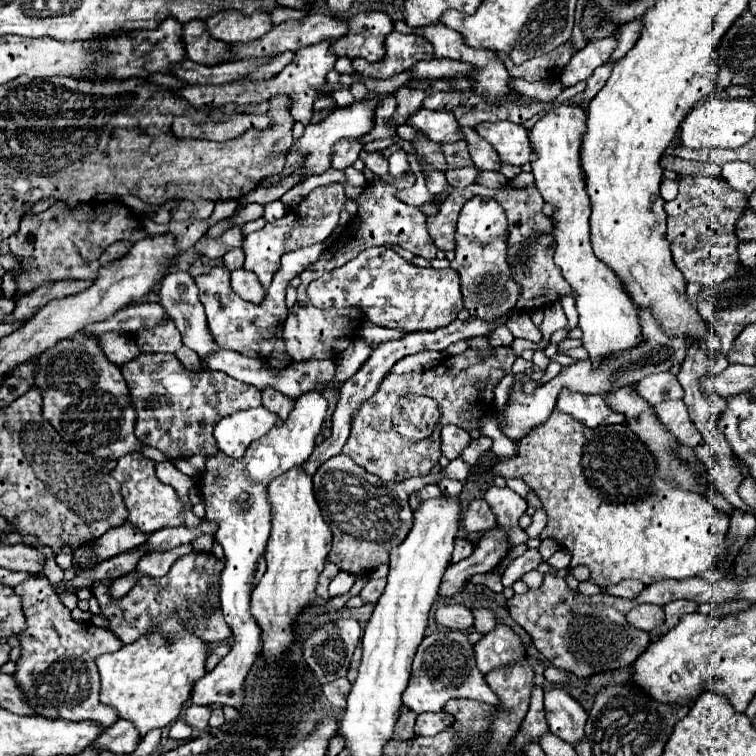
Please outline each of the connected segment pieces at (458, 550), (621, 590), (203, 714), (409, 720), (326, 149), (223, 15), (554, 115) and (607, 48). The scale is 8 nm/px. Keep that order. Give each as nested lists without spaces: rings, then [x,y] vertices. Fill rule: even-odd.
[[[456,538],[456,548],[454,548],[454,556],[452,556],[452,562],[460,562],[460,560],[464,560],[464,558],[468,558],[470,554],[472,554],[472,550],[474,550],[474,544],[472,542],[468,542],[468,540],[464,540],[464,538]]]
[[[626,580],[626,582],[620,582],[618,586],[606,586],[602,590],[606,594],[620,596],[620,598],[636,598],[644,590],[644,584],[642,582],[636,582],[636,580]]]
[[[190,706],[186,712],[184,712],[184,720],[186,724],[190,724],[194,730],[204,730],[208,728],[208,718],[212,714],[212,708],[210,706]]]
[[[402,714],[392,732],[394,740],[412,740],[414,738],[414,714]]]
[[[370,94],[374,100],[372,102],[354,102],[348,108],[336,108],[326,120],[322,120],[320,124],[310,124],[304,130],[304,136],[294,144],[294,150],[298,150],[300,154],[304,154],[304,166],[306,168],[306,176],[312,174],[320,174],[324,170],[330,168],[330,158],[332,158],[332,144],[342,140],[342,138],[362,138],[364,134],[368,134],[374,128],[374,112],[376,106],[380,102],[380,98],[376,94]]]
[[[226,10],[210,16],[206,20],[208,32],[228,44],[236,42],[250,42],[264,36],[268,30],[274,28],[270,12],[254,12],[250,16],[240,14],[238,10]]]
[[[562,104],[550,110],[528,132],[538,160],[532,162],[532,174],[542,198],[556,208],[554,218],[554,262],[562,270],[564,280],[572,286],[576,296],[576,310],[580,314],[578,328],[582,330],[582,346],[590,358],[604,358],[616,350],[628,350],[640,342],[640,322],[636,320],[636,306],[624,294],[620,280],[608,266],[604,266],[590,246],[590,212],[588,192],[584,190],[584,170],[580,170],[580,138],[584,136],[586,112],[580,106]]]
[[[604,38],[604,40],[586,44],[586,48],[582,48],[570,58],[568,66],[564,66],[564,72],[560,72],[560,78],[558,78],[560,84],[568,88],[582,80],[588,80],[588,76],[610,58],[616,44],[618,44],[616,38]]]

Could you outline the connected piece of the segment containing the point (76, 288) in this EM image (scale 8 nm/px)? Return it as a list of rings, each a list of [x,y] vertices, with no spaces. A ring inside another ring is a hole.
[[[64,280],[64,282],[46,282],[44,286],[36,288],[34,292],[20,296],[16,300],[16,308],[12,314],[8,314],[8,318],[4,318],[2,322],[26,322],[30,320],[42,306],[46,306],[48,302],[56,300],[56,298],[66,298],[70,294],[78,294],[84,288],[92,286],[92,282],[84,282],[84,280]]]

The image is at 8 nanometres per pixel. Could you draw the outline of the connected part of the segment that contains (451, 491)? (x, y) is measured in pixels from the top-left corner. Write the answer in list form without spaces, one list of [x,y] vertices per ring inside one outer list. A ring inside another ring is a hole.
[[[442,478],[442,480],[438,480],[438,486],[440,486],[442,494],[446,494],[446,496],[458,496],[462,492],[462,482],[454,480],[454,478]]]

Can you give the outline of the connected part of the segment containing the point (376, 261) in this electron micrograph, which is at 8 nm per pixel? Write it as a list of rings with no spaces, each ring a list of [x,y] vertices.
[[[386,246],[366,248],[354,260],[310,282],[308,296],[316,308],[328,310],[352,306],[358,308],[372,324],[394,328],[402,334],[428,332],[448,326],[448,322],[454,322],[458,312],[464,308],[456,270],[418,268]]]

